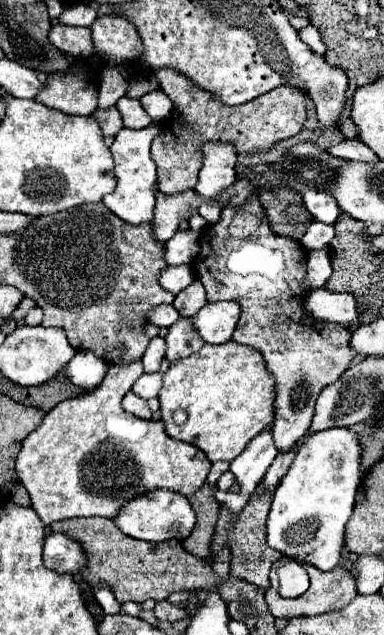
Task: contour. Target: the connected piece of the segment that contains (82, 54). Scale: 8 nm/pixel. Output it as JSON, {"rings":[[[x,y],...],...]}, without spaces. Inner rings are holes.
{"rings":[[[54,24],[52,30],[50,30],[50,42],[58,50],[72,54],[74,58],[90,58],[96,52],[90,28]]]}

